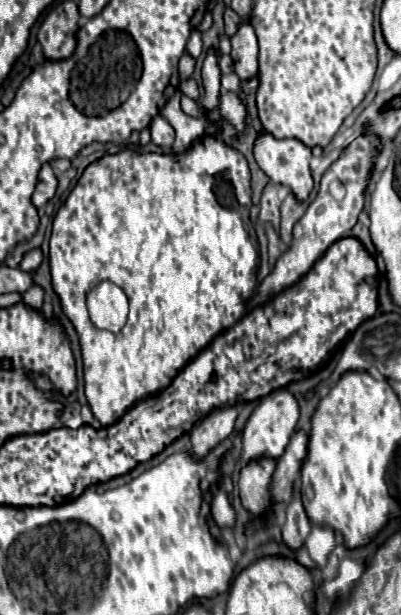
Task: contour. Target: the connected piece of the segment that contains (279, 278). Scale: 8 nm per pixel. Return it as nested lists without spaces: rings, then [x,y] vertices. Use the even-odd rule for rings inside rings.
[[[368,133],[356,137],[346,149],[344,153],[330,165],[330,169],[322,175],[320,181],[320,189],[316,199],[308,205],[308,211],[304,213],[304,217],[294,225],[294,243],[292,247],[282,253],[282,257],[276,261],[274,271],[260,283],[258,287],[258,297],[254,299],[254,303],[264,303],[270,299],[270,295],[276,295],[278,291],[294,285],[302,275],[308,273],[308,269],[314,265],[314,261],[318,261],[332,243],[336,243],[338,239],[348,237],[348,233],[352,231],[352,227],[358,223],[358,215],[364,211],[366,205],[366,197],[368,197],[368,187],[372,181],[372,163],[376,159],[376,155],[380,153],[382,147],[382,139],[380,137],[370,137]],[[332,181],[340,181],[346,189],[344,199],[334,199],[328,191]]]

